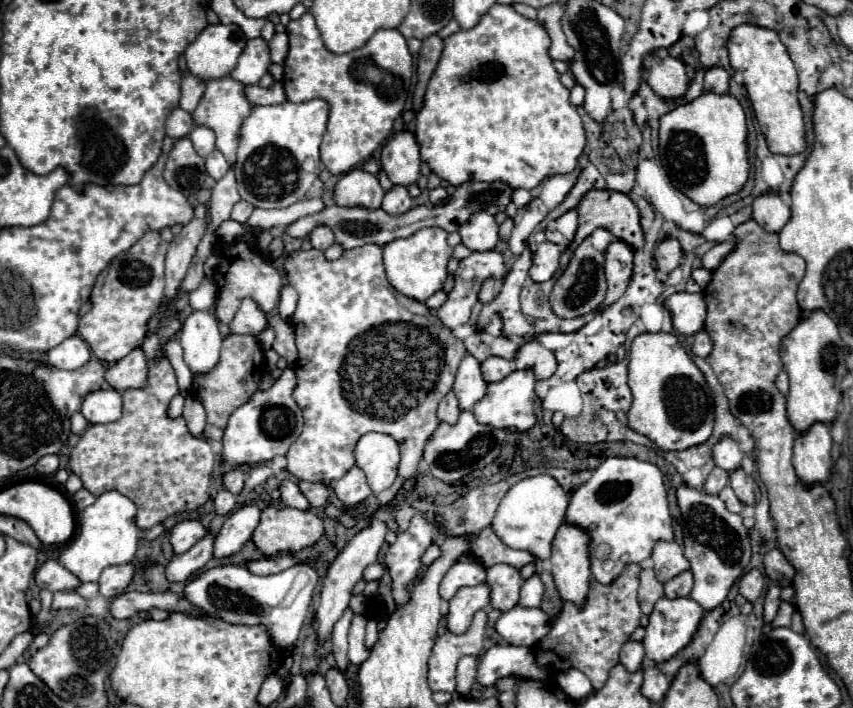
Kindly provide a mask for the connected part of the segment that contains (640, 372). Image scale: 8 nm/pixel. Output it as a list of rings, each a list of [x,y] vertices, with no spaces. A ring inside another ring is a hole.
[[[647,332],[633,340],[629,354],[629,388],[633,392],[629,428],[653,440],[657,448],[687,450],[709,440],[715,424],[711,388],[673,334]]]

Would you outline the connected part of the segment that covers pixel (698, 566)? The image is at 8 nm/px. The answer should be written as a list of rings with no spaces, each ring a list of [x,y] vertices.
[[[681,486],[677,490],[677,502],[683,516],[685,558],[689,560],[695,578],[691,598],[707,612],[711,612],[727,598],[731,586],[745,572],[751,560],[749,534],[743,526],[743,518],[739,514],[729,512],[719,500],[719,496],[711,496],[705,490]]]

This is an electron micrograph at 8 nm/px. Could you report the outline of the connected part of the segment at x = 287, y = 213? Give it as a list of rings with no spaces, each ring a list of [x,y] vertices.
[[[313,198],[313,200],[303,200],[297,202],[289,208],[281,208],[281,210],[255,210],[253,216],[249,218],[249,226],[255,228],[263,228],[263,230],[271,230],[271,228],[285,228],[291,222],[295,222],[301,216],[307,214],[315,214],[321,212],[325,208],[325,202],[321,198]]]

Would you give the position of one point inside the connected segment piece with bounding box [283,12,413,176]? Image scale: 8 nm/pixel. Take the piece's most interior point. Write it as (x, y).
(366, 90)

